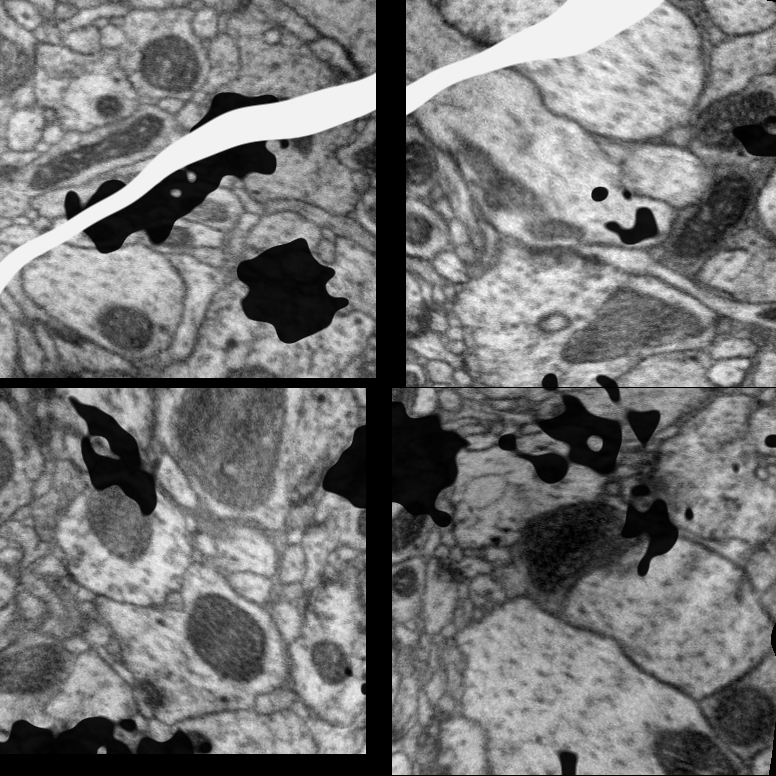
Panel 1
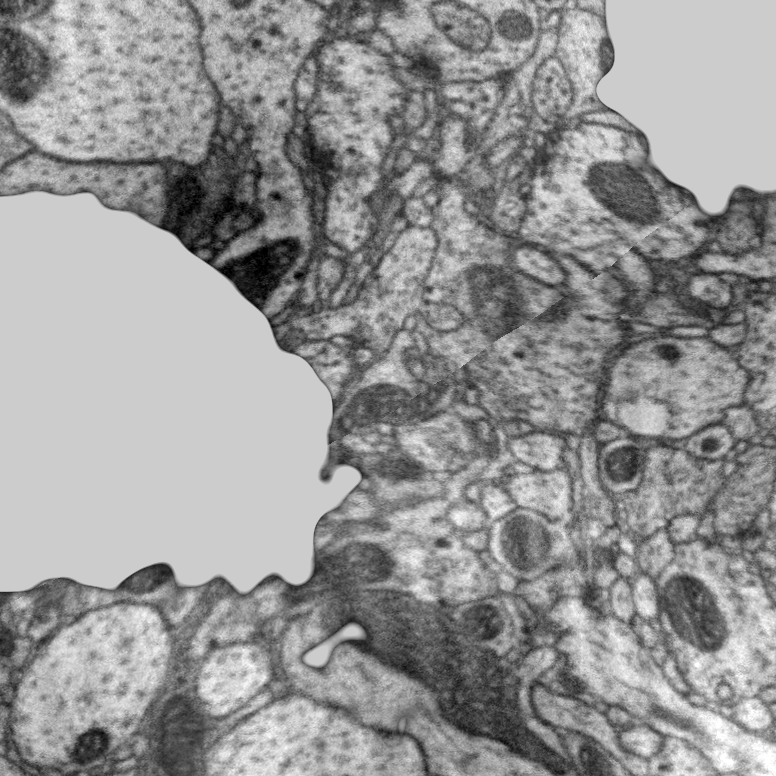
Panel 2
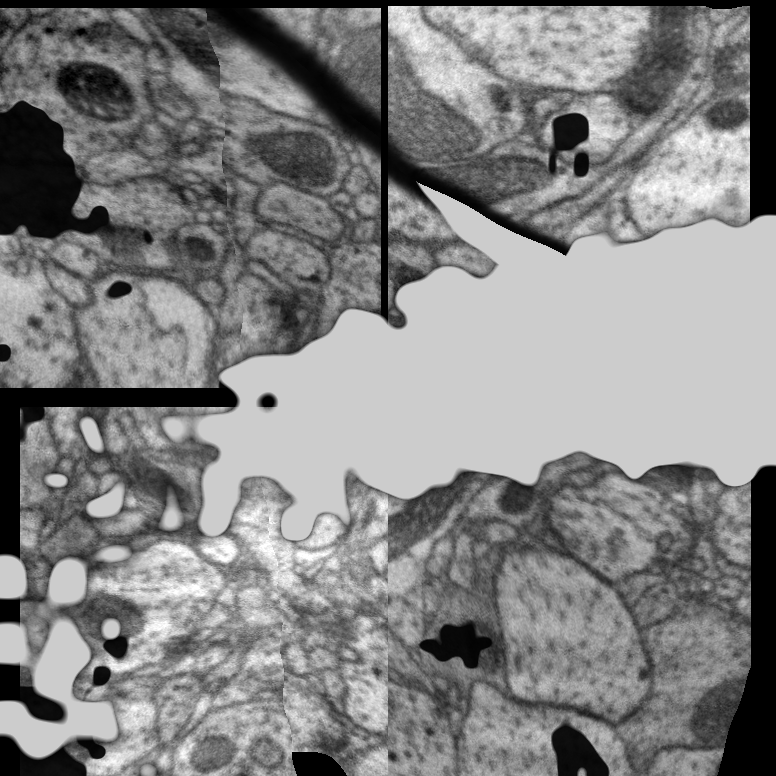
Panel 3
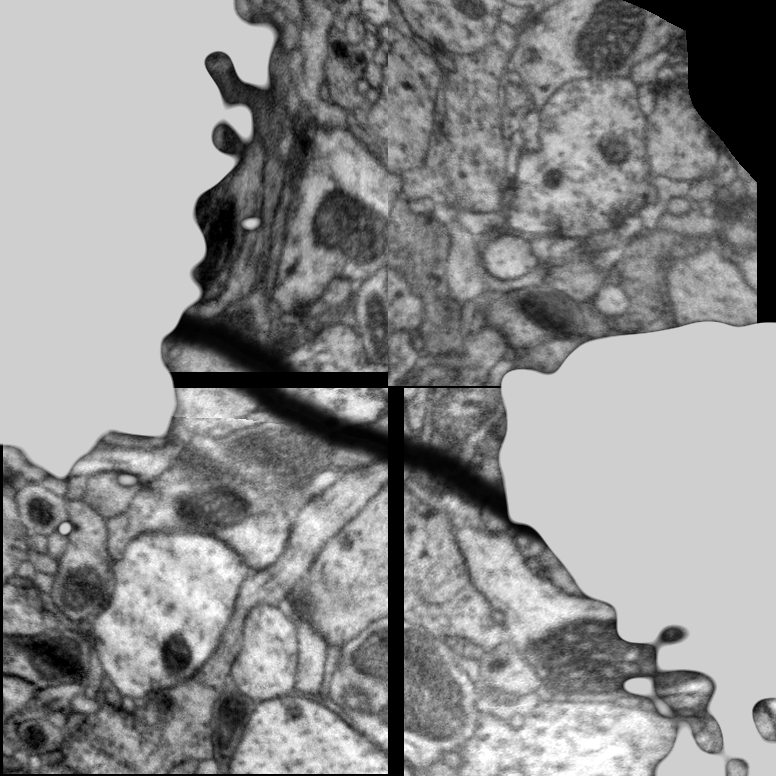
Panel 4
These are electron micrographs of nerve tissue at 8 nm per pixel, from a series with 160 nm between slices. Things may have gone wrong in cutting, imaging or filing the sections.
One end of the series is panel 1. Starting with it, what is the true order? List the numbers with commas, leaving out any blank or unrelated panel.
1, 2, 3, 4

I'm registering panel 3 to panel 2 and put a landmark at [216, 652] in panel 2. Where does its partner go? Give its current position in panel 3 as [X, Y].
[602, 158]

